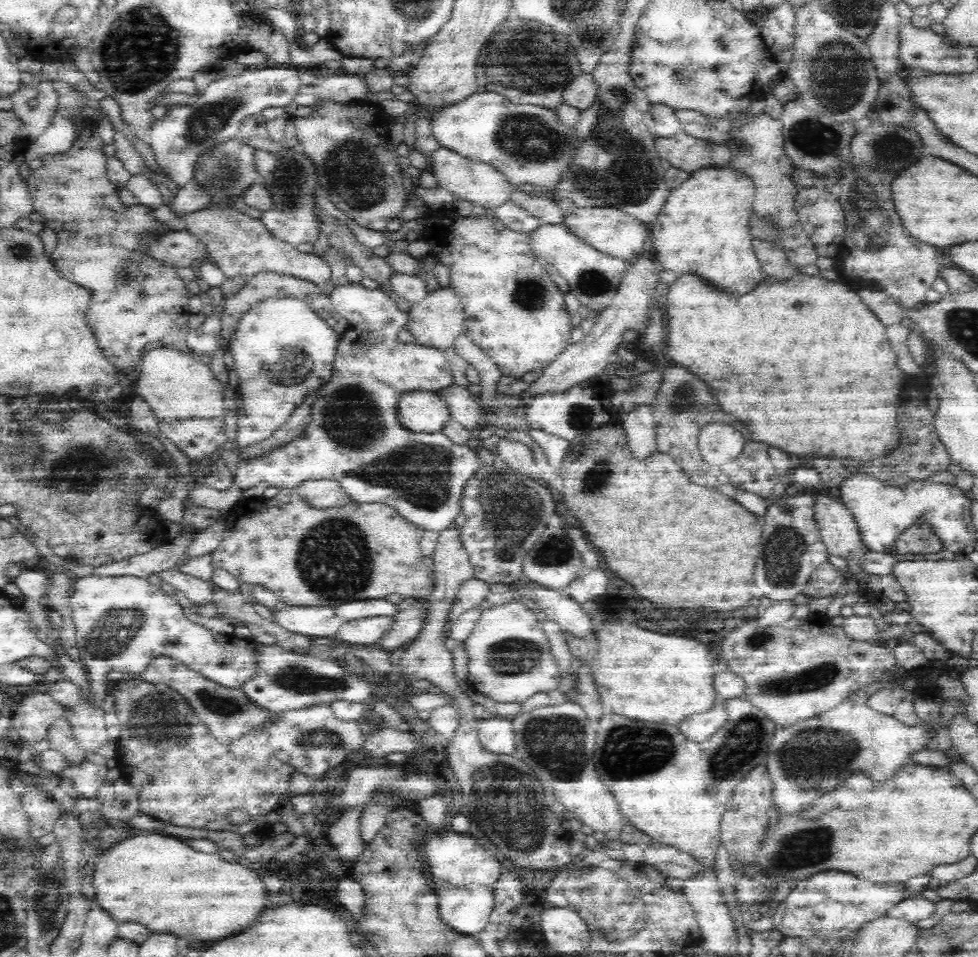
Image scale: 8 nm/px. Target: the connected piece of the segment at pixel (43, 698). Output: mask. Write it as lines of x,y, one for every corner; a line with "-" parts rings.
35,693
23,700
19,708
13,707
13,724
21,740
30,744
44,739
46,731
58,716
63,716
62,707
47,693

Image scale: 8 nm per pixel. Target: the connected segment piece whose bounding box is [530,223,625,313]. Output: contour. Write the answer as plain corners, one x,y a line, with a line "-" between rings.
561,223
541,224
530,236
536,256
544,263
557,268
559,274
567,280
569,292
577,298
579,304
598,313
612,302
620,282
622,269
625,267
622,259
590,247
590,244
577,238

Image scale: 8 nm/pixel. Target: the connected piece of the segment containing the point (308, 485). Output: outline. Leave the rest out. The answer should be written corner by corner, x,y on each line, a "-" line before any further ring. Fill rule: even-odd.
305,480
296,485
296,494
314,508
342,506
350,497
337,480

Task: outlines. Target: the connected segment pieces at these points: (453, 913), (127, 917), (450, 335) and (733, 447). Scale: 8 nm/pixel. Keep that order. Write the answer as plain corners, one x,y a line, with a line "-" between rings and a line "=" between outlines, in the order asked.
445,887
436,896
440,922
465,938
476,938
482,932
494,904
492,888
=
160,834
126,836
107,847
99,847
92,857
92,886
95,905
116,924
136,922
156,934
172,934
180,938
218,940
250,926
264,904
260,880
238,864
226,864
214,854
194,852
192,847
=
438,283
434,290
427,292
422,300
411,306
407,315
406,325
410,327
415,342
442,350
445,346
452,345
456,336
461,334
465,320
464,297
452,283
448,286
=
710,423
699,432
698,446
706,463
721,465
741,456
746,442
736,428
722,423

